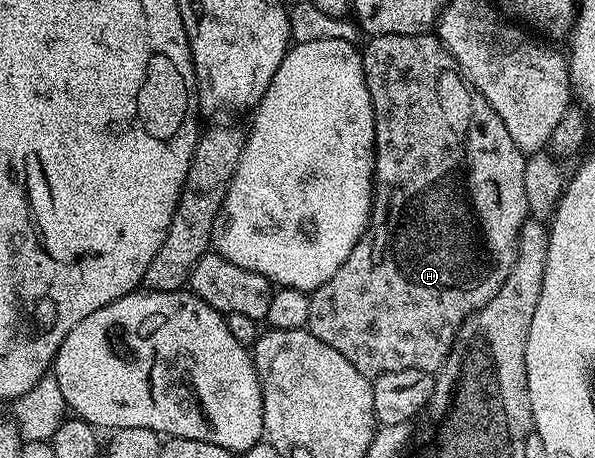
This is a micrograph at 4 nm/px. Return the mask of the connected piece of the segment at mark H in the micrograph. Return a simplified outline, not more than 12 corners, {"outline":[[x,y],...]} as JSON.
{"outline":[[432,32],[361,49],[373,208],[308,330],[436,374],[526,154]]}

